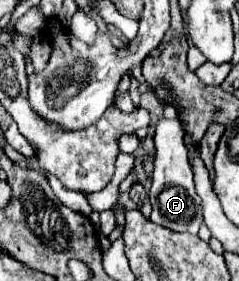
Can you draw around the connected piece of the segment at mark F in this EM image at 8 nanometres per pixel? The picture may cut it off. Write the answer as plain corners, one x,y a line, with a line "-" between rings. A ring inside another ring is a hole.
178,117
158,119
156,129
154,129
154,145
156,145
154,175
152,175
152,187
148,193
150,203
152,203
150,221
160,223
162,227
168,227
172,231
186,231
186,233
196,235
202,223
202,217
200,217
202,201
194,191
192,167
186,155
186,145
184,145
184,127

